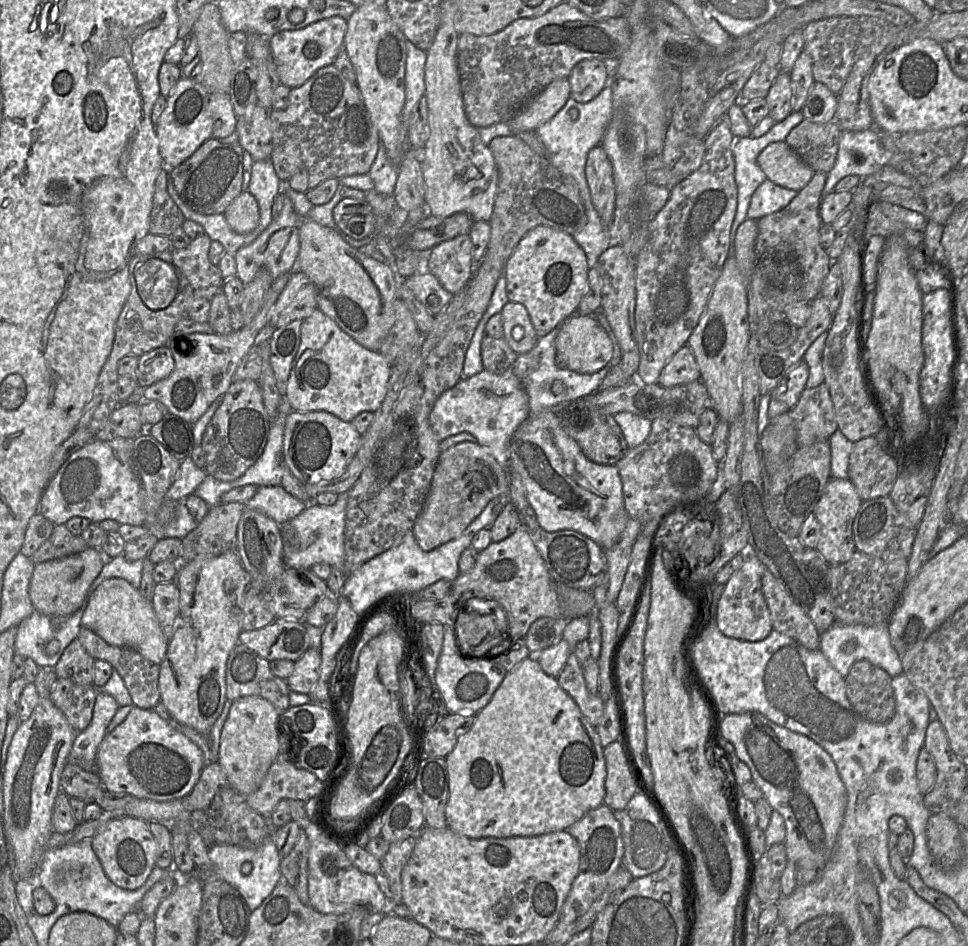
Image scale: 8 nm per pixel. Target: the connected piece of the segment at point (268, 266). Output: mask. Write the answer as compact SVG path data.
M284 196L280 214L272 219L269 226L252 243L235 253L236 276L243 284L251 282L261 269L267 270L273 280L282 274L292 272L299 253L299 229L302 222L303 218L295 212L291 199Z

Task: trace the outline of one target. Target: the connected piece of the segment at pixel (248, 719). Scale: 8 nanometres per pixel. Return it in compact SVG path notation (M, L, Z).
M245 696L233 701L220 735L218 763L228 785L246 796L261 785L279 752L278 720L280 713L260 696Z

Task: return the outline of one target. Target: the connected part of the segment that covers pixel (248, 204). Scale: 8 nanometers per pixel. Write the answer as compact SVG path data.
M242 191L226 208L224 215L230 228L238 234L254 230L260 219L258 203L248 191Z

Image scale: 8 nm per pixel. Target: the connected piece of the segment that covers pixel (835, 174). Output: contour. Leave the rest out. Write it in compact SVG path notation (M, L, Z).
M875 127L865 131L842 131L839 138L836 161L827 173L821 200L832 192L844 177L856 175L867 178L889 163L889 154L884 150L879 130Z

